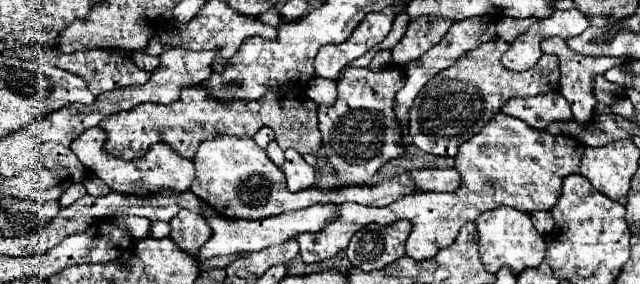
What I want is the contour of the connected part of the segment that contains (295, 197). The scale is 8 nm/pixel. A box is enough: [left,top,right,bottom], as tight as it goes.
[189,136,419,220]

